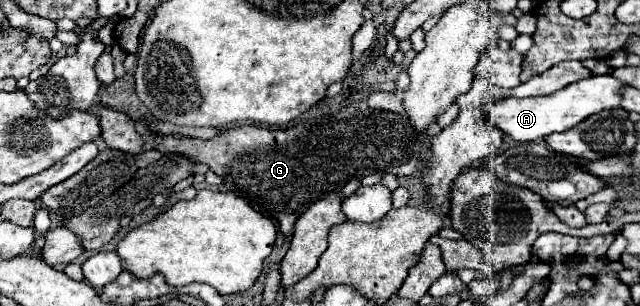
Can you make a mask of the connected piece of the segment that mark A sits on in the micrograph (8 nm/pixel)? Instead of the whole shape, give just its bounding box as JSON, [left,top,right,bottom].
[485,75,623,143]

